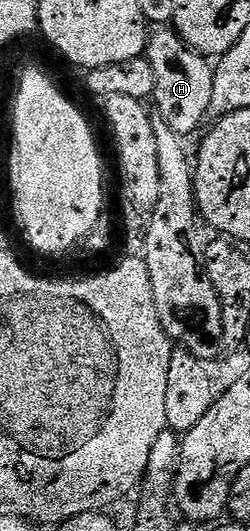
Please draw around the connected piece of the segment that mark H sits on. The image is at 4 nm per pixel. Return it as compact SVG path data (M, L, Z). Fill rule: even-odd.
M172 27L151 30L146 41L146 58L153 69L154 102L160 112L159 120L176 134L194 132L203 123L204 116L209 116L212 107L213 66L196 50L190 49Z

